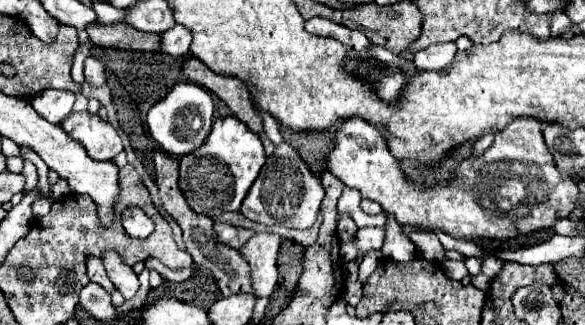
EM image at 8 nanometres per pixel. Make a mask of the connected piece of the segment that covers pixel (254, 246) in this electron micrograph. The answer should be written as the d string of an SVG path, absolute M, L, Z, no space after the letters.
M255 234L243 248L241 254L247 258L253 276L253 288L257 296L271 296L279 272L277 272L277 254L281 246L281 236L277 234Z

